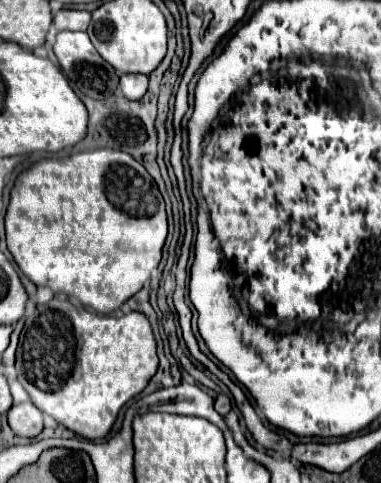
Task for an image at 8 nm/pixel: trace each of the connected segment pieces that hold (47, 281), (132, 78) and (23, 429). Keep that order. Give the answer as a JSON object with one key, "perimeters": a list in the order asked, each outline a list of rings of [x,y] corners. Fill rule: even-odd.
{"perimeters":[[[[108,148],[36,162],[16,178],[6,212],[6,244],[20,270],[36,286],[48,286],[56,294],[74,296],[98,314],[120,310],[144,286],[150,272],[162,260],[166,236],[164,198],[154,178],[126,152]]],[[[124,74],[120,78],[120,90],[130,100],[140,100],[148,90],[148,76],[146,74]]],[[[32,402],[14,404],[8,412],[8,424],[10,428],[24,438],[34,438],[42,432],[42,412]]]]}

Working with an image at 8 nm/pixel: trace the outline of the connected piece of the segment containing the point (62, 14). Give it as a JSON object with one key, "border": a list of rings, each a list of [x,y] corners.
{"border":[[[60,10],[54,14],[56,30],[86,30],[90,24],[92,14],[84,10]]]}

